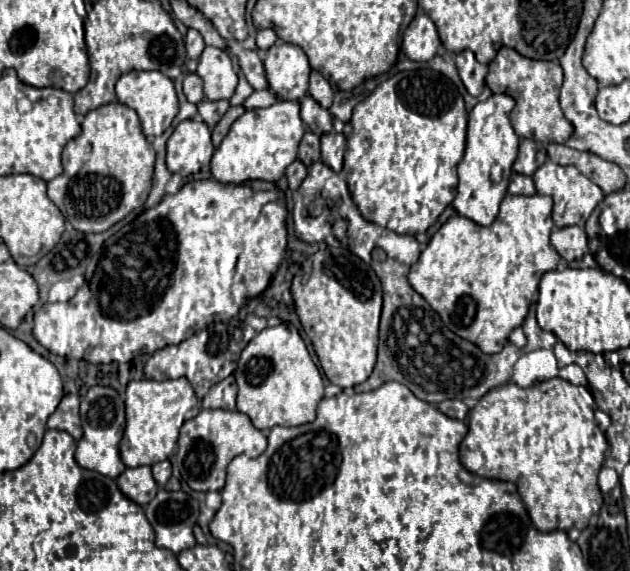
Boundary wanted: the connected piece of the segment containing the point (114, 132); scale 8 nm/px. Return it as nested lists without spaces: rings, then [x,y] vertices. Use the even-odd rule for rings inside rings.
[[[106,103],[98,109],[88,111],[82,121],[82,133],[66,143],[66,147],[62,151],[64,171],[56,179],[48,181],[48,197],[54,201],[54,205],[62,211],[64,219],[74,229],[78,229],[82,233],[106,231],[114,223],[122,221],[130,211],[144,205],[144,201],[152,189],[154,161],[156,161],[154,147],[146,141],[136,111],[122,103]]]

